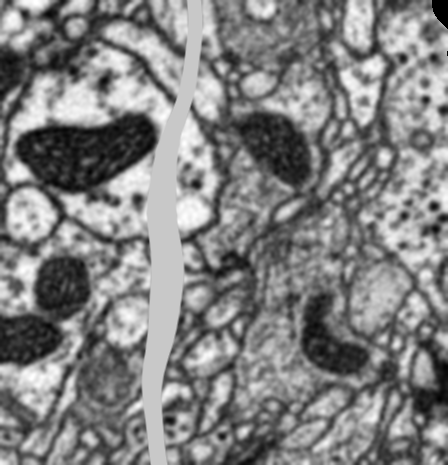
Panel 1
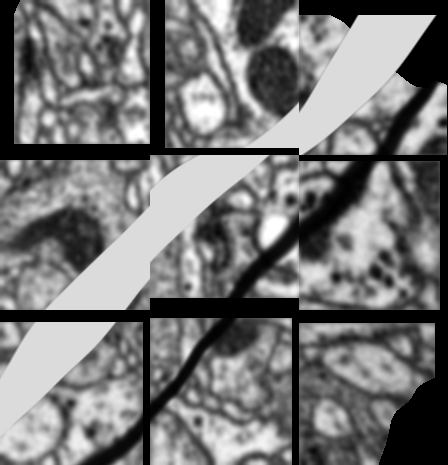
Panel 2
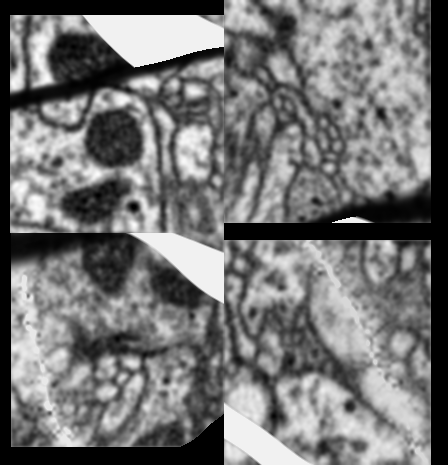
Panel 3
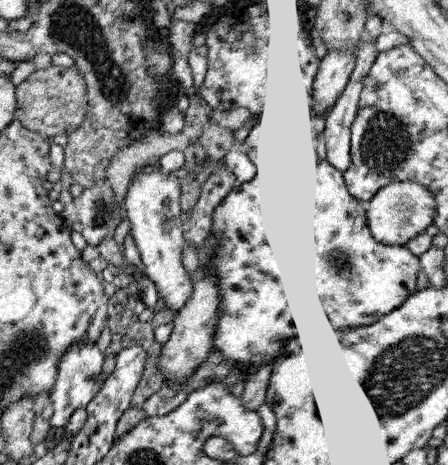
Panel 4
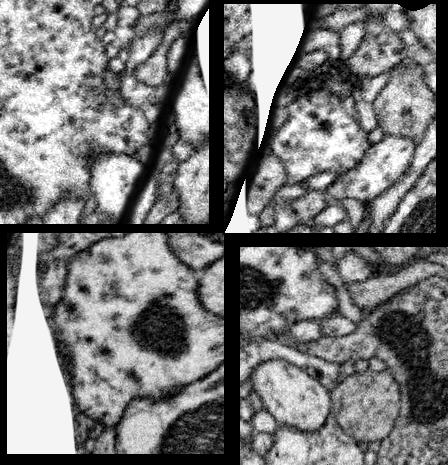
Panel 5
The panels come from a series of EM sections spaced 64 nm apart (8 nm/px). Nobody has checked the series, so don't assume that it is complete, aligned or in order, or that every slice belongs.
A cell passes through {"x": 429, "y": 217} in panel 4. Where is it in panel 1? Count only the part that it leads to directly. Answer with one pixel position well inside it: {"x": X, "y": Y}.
{"x": 29, "y": 213}

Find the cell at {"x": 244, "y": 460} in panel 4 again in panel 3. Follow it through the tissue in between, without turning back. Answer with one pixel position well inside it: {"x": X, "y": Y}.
{"x": 232, "y": 285}

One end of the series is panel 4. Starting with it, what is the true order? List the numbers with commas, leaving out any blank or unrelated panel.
4, 5, 3, 2, 1

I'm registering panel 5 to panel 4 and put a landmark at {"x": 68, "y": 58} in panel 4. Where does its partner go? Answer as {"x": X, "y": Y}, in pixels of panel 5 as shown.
{"x": 384, "y": 366}

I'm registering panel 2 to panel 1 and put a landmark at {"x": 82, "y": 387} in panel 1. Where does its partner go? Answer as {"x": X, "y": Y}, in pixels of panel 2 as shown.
{"x": 192, "y": 30}

